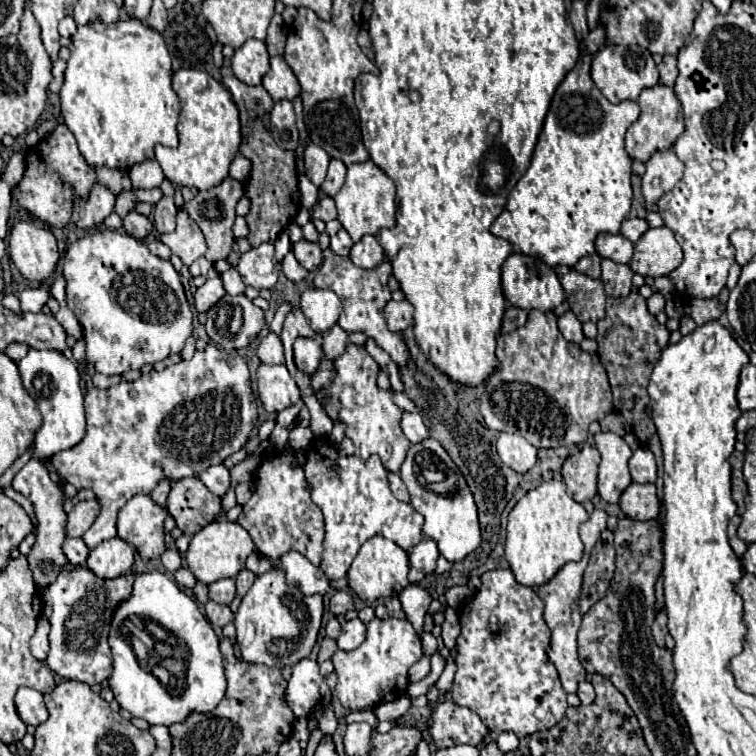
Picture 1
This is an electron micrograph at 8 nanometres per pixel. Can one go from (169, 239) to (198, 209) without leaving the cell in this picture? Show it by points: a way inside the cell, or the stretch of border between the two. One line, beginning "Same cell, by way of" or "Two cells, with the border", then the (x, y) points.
Two cells, with the border (184, 207), (205, 235), (208, 246), (205, 255)

